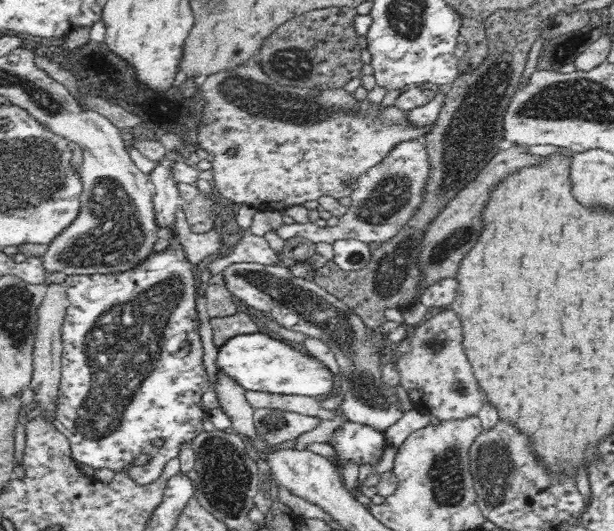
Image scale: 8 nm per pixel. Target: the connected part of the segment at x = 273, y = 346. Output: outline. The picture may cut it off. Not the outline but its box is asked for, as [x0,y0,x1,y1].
[216,332,332,397]

